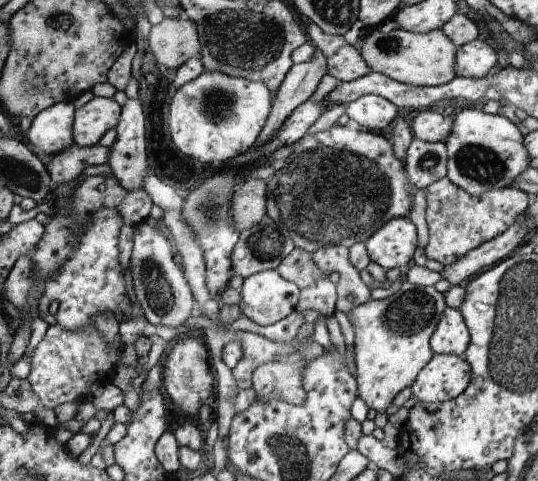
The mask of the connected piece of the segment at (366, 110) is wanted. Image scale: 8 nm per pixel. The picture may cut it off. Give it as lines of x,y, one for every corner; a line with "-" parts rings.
368,94
350,102
346,106
346,114
366,130
382,131
394,121
398,109
388,99

